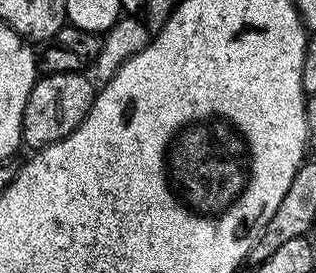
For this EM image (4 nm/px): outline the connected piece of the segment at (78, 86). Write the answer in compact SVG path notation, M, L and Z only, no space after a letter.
M84 72L38 76L23 111L21 128L21 140L26 146L30 145L30 150L40 151L47 145L54 145L75 132L83 123L95 96L94 82L85 76Z

